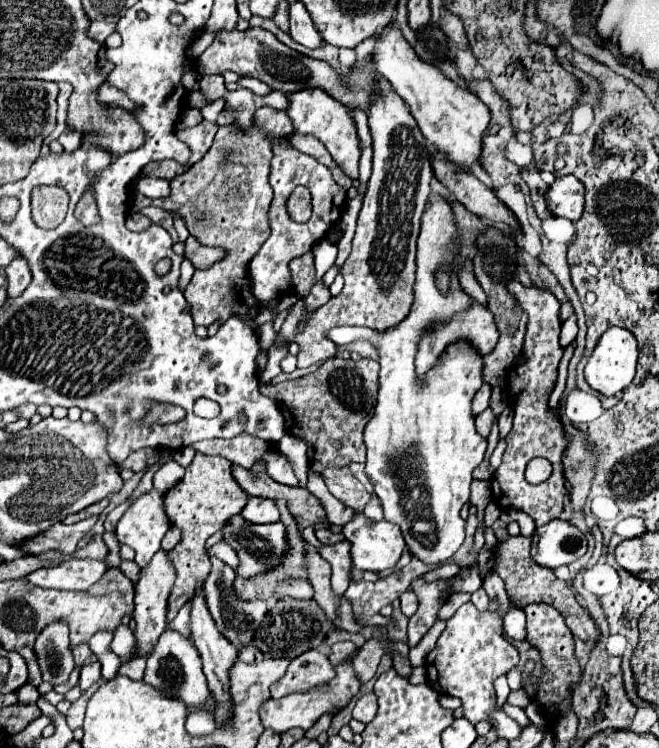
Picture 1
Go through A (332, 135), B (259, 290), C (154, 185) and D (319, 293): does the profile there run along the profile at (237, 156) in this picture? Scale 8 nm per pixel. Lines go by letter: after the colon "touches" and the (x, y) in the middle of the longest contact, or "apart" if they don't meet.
A: touches (291, 121)
B: touches (267, 218)
C: touches (170, 190)
D: apart

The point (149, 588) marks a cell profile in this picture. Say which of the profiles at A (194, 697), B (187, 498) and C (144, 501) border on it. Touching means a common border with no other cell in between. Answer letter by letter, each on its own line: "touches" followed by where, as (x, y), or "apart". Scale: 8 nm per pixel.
A: touches (155, 643)
B: touches (172, 586)
C: touches (150, 558)

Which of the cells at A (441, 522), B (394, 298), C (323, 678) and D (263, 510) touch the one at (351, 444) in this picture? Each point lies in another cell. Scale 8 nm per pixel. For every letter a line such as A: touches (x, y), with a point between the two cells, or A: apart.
A: touches (373, 411)
B: touches (330, 358)
C: apart
D: apart

